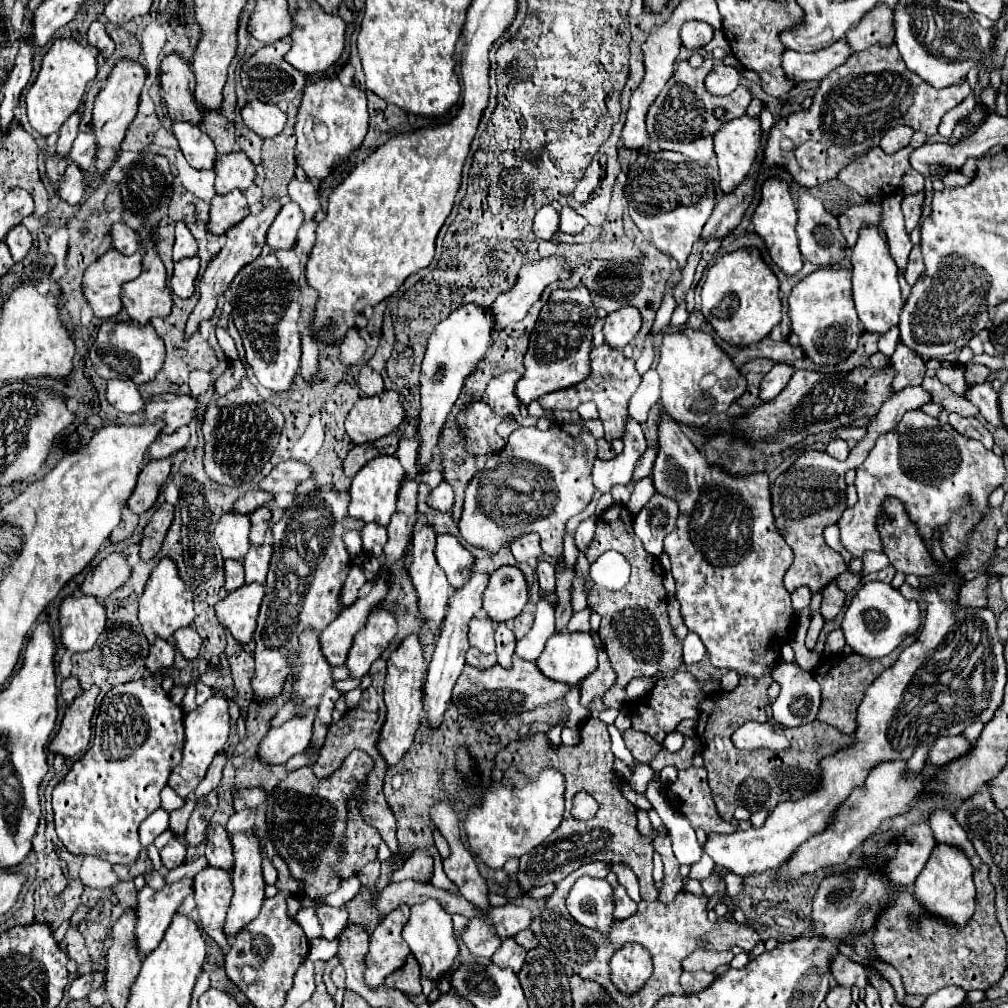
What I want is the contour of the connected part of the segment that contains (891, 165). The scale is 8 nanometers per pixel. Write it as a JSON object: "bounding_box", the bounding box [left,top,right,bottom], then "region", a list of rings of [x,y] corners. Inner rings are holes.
{"bounding_box":[836,132,926,198],"region":[[[914,132],[910,144],[904,146],[904,148],[900,148],[900,152],[886,154],[886,152],[882,152],[880,148],[872,148],[872,150],[866,154],[866,158],[862,156],[862,158],[854,160],[852,164],[848,164],[844,170],[838,172],[836,178],[838,178],[844,186],[854,188],[854,190],[856,190],[860,196],[864,196],[864,198],[882,196],[882,194],[892,194],[892,192],[898,188],[898,184],[900,184],[906,168],[910,168],[908,158],[910,158],[912,150],[916,150],[916,148],[922,146],[924,142],[926,142],[926,134],[924,134],[924,132]]]}

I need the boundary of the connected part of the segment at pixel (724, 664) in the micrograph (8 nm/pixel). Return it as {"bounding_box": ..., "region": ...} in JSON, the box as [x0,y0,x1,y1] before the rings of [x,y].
{"bounding_box":[650,416,796,678],"region":[[[670,416],[660,418],[658,446],[658,456],[650,474],[654,488],[662,496],[672,496],[672,500],[680,504],[676,528],[664,538],[664,552],[672,562],[670,572],[676,580],[676,600],[680,602],[684,624],[690,632],[700,636],[710,662],[716,668],[728,668],[736,670],[740,676],[750,674],[756,678],[772,674],[772,668],[780,662],[782,642],[788,642],[792,636],[796,614],[790,602],[790,592],[782,584],[794,554],[774,526],[768,474],[756,472],[738,476],[720,466],[708,464],[704,454],[700,454]]]}

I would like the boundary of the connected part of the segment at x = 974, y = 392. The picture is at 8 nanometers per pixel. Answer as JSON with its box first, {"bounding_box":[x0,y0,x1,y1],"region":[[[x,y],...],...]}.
{"bounding_box":[968,384,1004,428],"region":[[[980,384],[968,390],[968,398],[980,408],[980,414],[986,418],[986,422],[1004,428],[1004,424],[1000,424],[1000,404],[996,404],[996,396],[998,392],[992,388],[992,384]]]}

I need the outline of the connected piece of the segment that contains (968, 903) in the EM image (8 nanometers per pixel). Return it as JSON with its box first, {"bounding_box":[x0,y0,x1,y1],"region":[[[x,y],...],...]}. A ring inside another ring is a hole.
{"bounding_box":[914,844,976,926],"region":[[[936,844],[932,850],[932,856],[928,858],[928,864],[924,866],[924,872],[914,882],[914,894],[920,904],[924,904],[932,914],[946,918],[954,926],[964,926],[970,916],[974,914],[974,896],[976,886],[972,880],[972,864],[970,858],[964,854],[962,848],[950,846],[950,844]]]}

